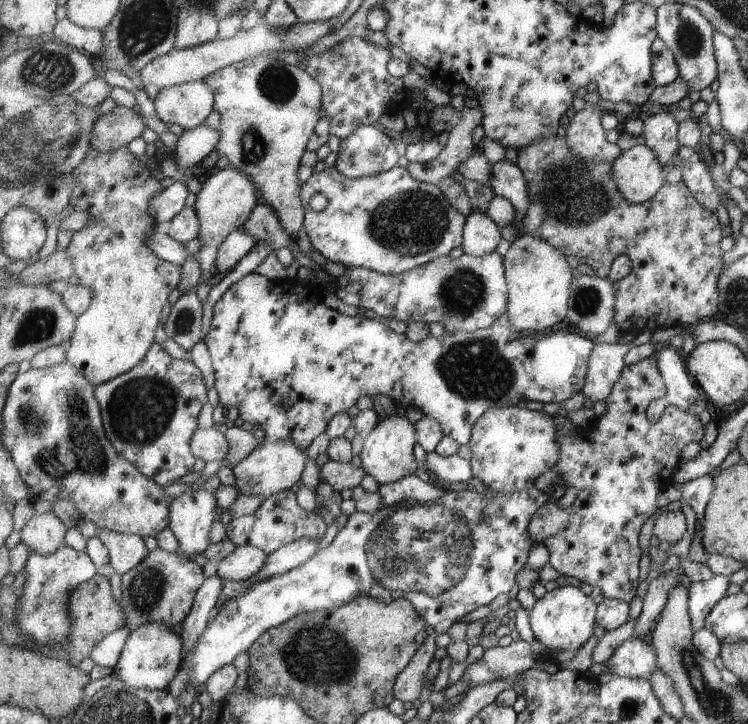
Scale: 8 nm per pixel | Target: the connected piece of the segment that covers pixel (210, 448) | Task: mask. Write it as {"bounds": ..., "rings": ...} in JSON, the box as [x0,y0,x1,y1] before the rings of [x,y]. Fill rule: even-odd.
{"bounds":[190,425,229,463],"rings":[[[215,425],[208,429],[199,428],[190,445],[194,455],[205,463],[210,460],[223,460],[229,454],[229,442]]]}

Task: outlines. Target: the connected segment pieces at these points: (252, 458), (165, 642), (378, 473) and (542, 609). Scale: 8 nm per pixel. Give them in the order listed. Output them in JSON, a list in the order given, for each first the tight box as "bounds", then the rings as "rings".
[{"bounds":[232,437,308,499],"rings":[[[265,437],[256,451],[232,468],[236,476],[236,487],[244,495],[259,496],[264,499],[289,490],[303,476],[308,458],[306,453],[306,450],[299,447],[294,441]]]},{"bounds":[113,623,183,689],"rings":[[[163,623],[141,625],[130,634],[113,677],[138,689],[167,689],[182,669],[183,647],[182,635],[178,635],[171,626]]]},{"bounds":[359,412,420,486],"rings":[[[400,412],[395,417],[382,420],[379,426],[364,439],[363,448],[359,455],[362,462],[361,466],[379,486],[399,482],[402,478],[415,474],[417,467],[420,466],[420,464],[417,464],[415,452],[413,452],[417,443],[416,425],[411,424],[407,417]]]},{"bounds":[529,586,598,654],"rings":[[[575,586],[557,587],[537,600],[529,612],[529,623],[535,638],[547,649],[553,653],[569,650],[575,654],[593,636],[593,628],[598,625],[597,614],[598,605],[583,590]]]}]

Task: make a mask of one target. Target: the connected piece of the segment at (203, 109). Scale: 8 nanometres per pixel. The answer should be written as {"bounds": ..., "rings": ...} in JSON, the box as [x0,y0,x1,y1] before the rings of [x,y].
{"bounds":[153,80,215,131],"rings":[[[198,80],[195,82],[188,81],[187,83],[165,87],[159,90],[157,98],[153,101],[157,117],[167,126],[178,124],[184,131],[201,126],[209,114],[215,110],[214,107],[214,92],[206,81]]]}

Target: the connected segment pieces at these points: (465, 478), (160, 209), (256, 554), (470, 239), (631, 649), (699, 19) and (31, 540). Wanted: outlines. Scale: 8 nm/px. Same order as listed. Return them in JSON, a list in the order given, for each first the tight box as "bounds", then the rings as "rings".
[{"bounds":[424,451,474,482],"rings":[[[433,451],[427,454],[424,466],[436,481],[469,482],[474,476],[471,461],[457,455],[444,457]]]},{"bounds":[150,182,191,233],"rings":[[[174,182],[170,187],[163,189],[150,204],[150,213],[154,217],[160,231],[168,233],[169,223],[176,214],[183,212],[187,198],[191,196],[189,188],[183,182]]]},{"bounds":[217,545,269,582],"rings":[[[253,545],[238,546],[218,564],[217,574],[226,580],[241,582],[255,576],[269,555]]]},{"bounds":[463,211,501,257],"rings":[[[473,211],[464,228],[463,252],[474,257],[484,257],[497,250],[501,244],[501,227],[482,211]]]},{"bounds":[608,637,657,680],"rings":[[[631,637],[608,660],[610,671],[619,677],[650,680],[657,668],[657,652],[641,637]]]},{"bounds":[658,3,718,92],"rings":[[[665,3],[658,8],[658,36],[674,52],[680,77],[688,82],[691,92],[701,92],[718,80],[715,33],[714,26],[698,8],[681,3]]]},{"bounds":[20,511,67,557],"rings":[[[53,511],[41,515],[36,513],[20,532],[21,542],[28,547],[30,553],[39,553],[46,557],[55,554],[63,546],[65,534],[67,534],[67,526],[53,514]]]}]

